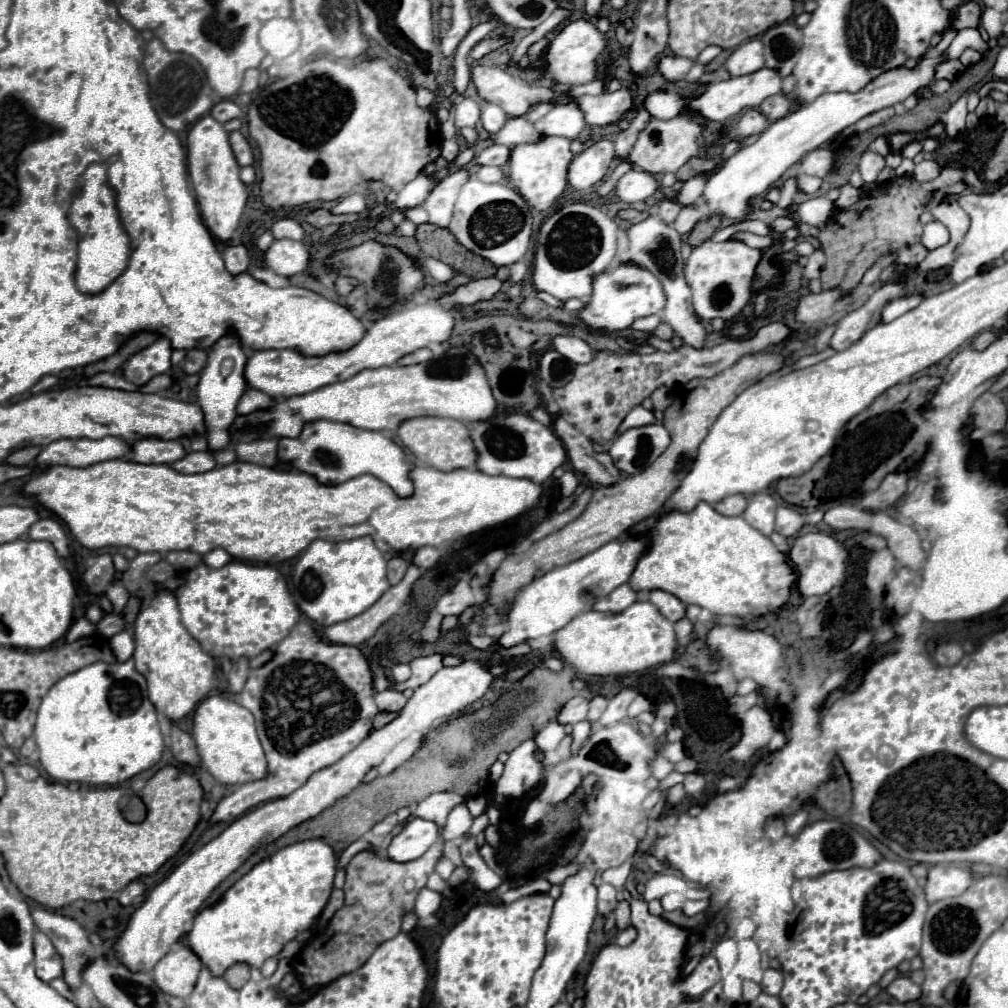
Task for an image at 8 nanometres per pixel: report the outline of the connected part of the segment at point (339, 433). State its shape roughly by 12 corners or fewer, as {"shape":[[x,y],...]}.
{"shape":[[307,422],[279,460],[325,486],[371,474],[413,496],[405,452],[383,432]]}

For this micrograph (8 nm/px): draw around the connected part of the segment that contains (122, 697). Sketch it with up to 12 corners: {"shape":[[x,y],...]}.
{"shape":[[133,658],[41,700],[51,778],[119,784],[165,748]]}

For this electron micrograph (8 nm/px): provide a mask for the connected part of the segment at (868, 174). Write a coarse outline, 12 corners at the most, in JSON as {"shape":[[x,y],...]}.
{"shape":[[867,150],[861,156],[859,172],[867,184],[877,180],[885,158]]}

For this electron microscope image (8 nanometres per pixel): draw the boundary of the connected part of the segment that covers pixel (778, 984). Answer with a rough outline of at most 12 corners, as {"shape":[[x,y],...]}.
{"shape":[[775,968],[763,972],[761,990],[779,996],[783,974]]}

